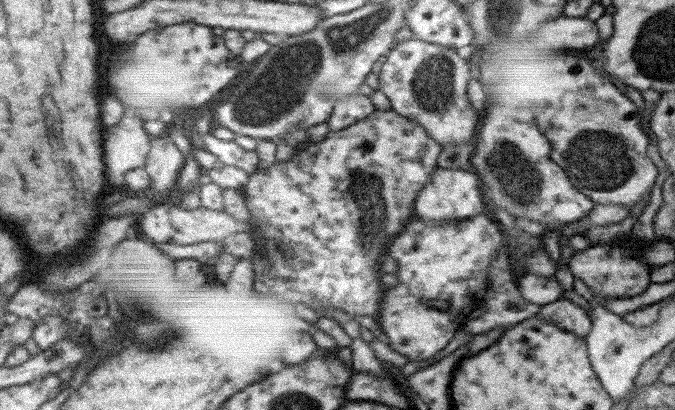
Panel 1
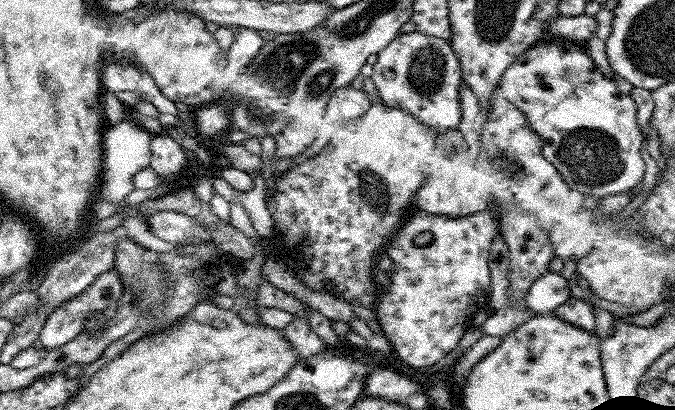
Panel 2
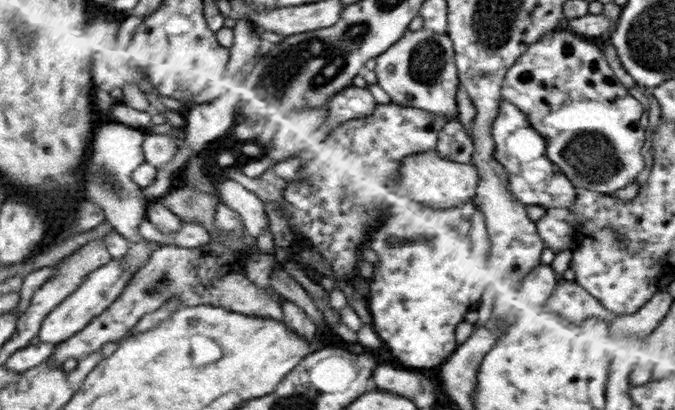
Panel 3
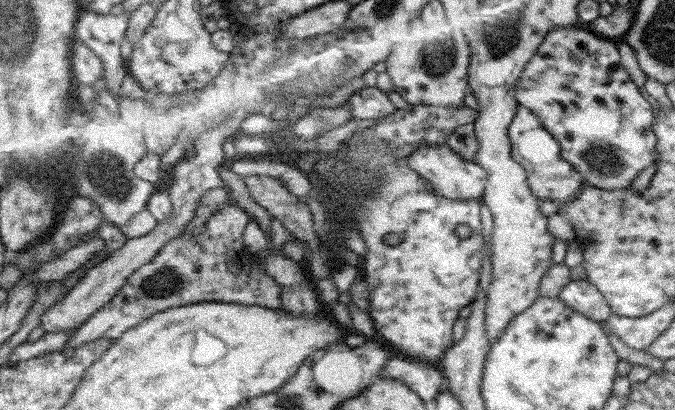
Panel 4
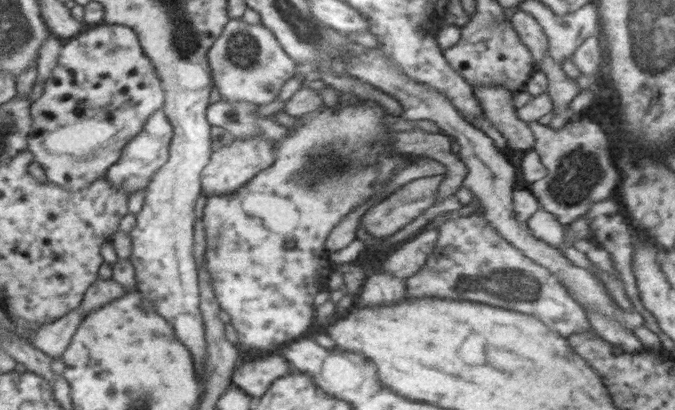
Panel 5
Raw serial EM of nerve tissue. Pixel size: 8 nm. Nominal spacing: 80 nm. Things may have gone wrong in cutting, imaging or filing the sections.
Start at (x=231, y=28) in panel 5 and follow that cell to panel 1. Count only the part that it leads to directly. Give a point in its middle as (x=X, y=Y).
(x=425, y=82)

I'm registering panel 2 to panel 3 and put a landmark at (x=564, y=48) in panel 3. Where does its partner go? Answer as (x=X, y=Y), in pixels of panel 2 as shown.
(x=562, y=48)

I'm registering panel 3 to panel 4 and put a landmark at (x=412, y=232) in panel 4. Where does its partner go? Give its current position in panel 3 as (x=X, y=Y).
(x=411, y=235)

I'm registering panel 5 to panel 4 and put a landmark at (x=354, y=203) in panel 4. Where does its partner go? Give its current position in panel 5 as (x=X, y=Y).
(x=327, y=205)

